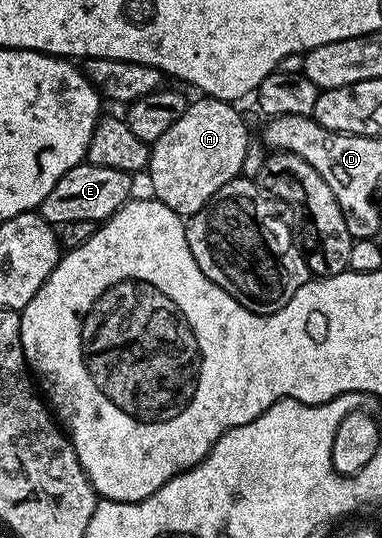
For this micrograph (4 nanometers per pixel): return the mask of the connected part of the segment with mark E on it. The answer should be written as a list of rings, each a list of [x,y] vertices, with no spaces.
[[[84,161],[78,167],[69,169],[69,173],[65,173],[65,177],[49,189],[45,201],[37,208],[38,214],[52,225],[73,221],[106,221],[132,198],[131,179],[132,176],[126,171],[98,167]]]

